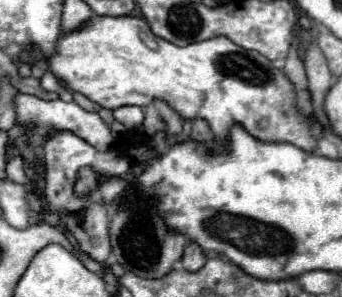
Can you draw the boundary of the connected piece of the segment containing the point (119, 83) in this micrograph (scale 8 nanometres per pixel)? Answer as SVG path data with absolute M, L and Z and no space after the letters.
M93 16L77 30L63 32L55 44L53 56L45 56L37 46L27 46L17 54L17 62L29 62L29 66L45 64L45 72L51 72L59 82L65 82L67 90L79 92L109 110L127 104L143 108L151 100L161 98L169 102L181 118L205 118L221 142L229 138L231 124L241 124L251 136L263 142L289 142L301 150L311 150L321 136L321 126L317 122L309 126L305 118L299 118L295 108L295 90L285 72L275 68L265 56L245 50L225 36L189 46L175 46L163 38L157 38L143 18Z

